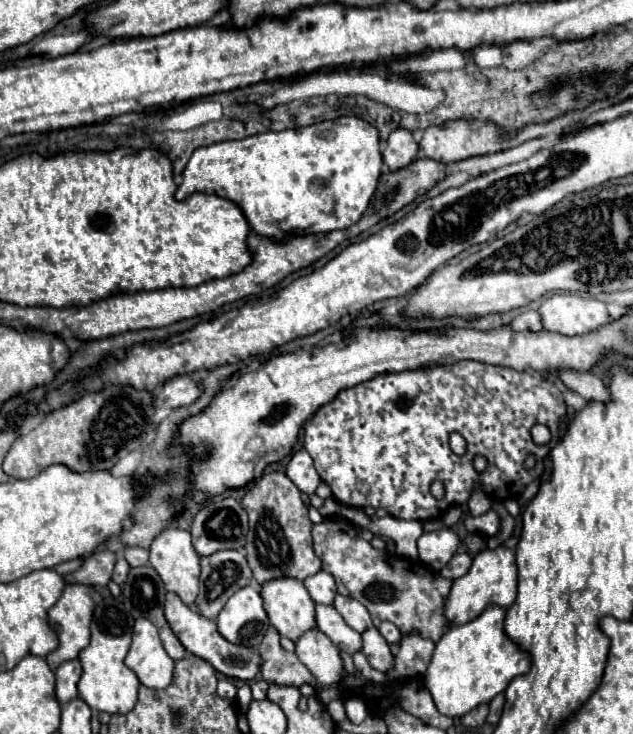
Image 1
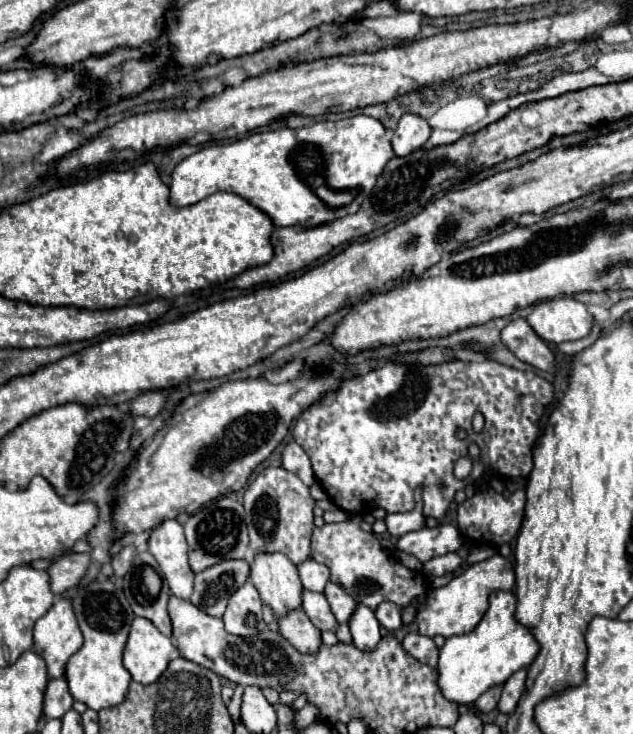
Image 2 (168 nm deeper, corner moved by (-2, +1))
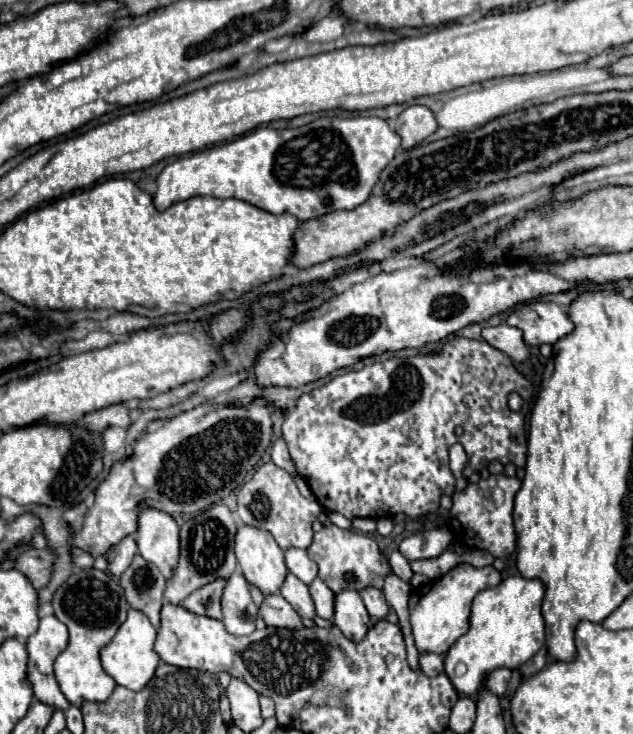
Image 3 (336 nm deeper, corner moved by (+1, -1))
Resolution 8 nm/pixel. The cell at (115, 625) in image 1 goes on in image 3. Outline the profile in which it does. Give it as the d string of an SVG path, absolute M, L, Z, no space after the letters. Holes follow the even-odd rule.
M90 568L90 572L78 570L56 590L52 606L54 614L70 630L68 648L54 662L54 674L62 694L74 706L82 706L84 702L106 702L116 688L116 680L102 668L100 650L116 636L128 614L128 604L122 596L120 584L106 572L94 568Z

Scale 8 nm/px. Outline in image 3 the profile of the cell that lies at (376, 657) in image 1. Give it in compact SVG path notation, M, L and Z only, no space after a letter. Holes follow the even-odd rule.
M358 592L336 594L336 606L334 606L332 620L342 630L342 634L350 638L352 642L360 642L372 626L372 620Z

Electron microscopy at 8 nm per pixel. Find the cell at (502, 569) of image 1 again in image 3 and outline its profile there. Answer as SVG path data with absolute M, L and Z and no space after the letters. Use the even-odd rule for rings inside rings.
M458 564L452 568L446 576L438 578L428 594L420 598L420 602L414 606L410 604L410 624L412 624L412 634L418 652L436 652L444 654L460 636L464 636L470 628L470 612L472 612L472 600L478 592L498 586L502 582L502 574L492 568L474 568L472 564Z

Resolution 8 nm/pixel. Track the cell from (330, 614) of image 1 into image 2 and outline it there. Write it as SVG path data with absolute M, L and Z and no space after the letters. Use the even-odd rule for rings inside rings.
M303 590L303 606L301 608L319 630L335 630L337 620L333 618L333 612L329 610L329 604L323 594Z

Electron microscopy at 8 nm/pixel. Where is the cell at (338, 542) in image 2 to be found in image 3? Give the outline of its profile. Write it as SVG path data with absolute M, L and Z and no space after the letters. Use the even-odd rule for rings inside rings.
M334 524L324 526L320 532L314 534L308 554L318 564L318 578L322 578L332 592L362 592L366 588L382 588L388 572L392 574L392 568L374 538L366 534L356 534L352 530L342 530Z

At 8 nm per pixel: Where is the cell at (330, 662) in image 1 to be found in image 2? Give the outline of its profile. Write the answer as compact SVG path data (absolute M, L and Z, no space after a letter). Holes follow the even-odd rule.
M297 608L289 610L285 616L277 618L279 632L303 654L311 654L321 646L321 632L313 626L307 614Z

